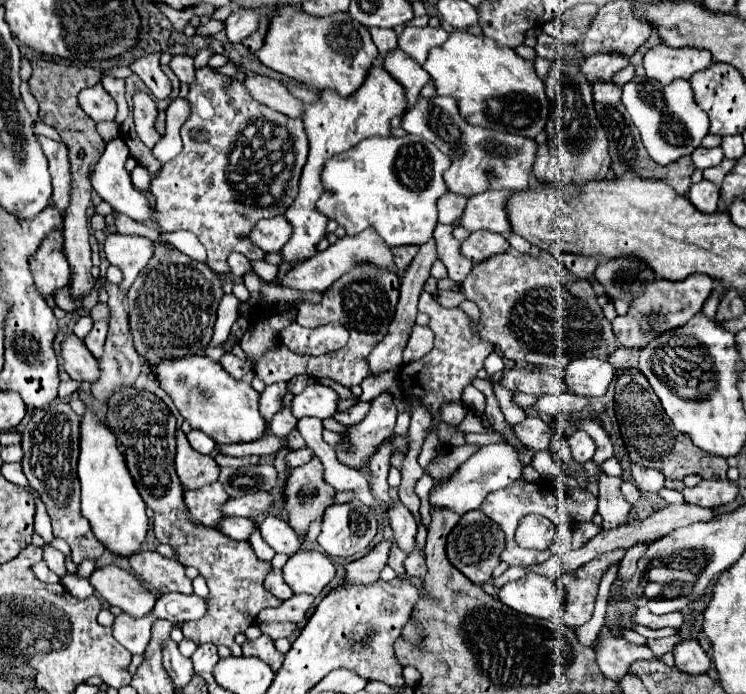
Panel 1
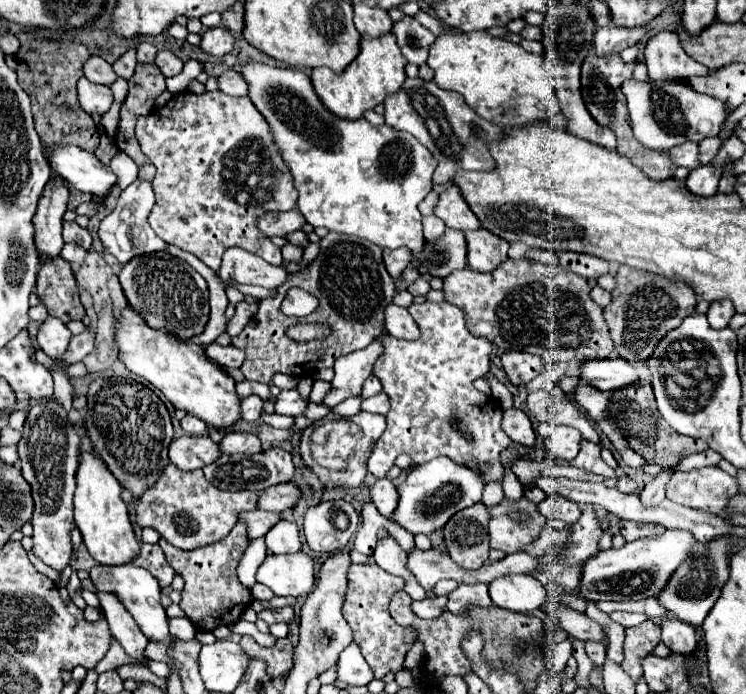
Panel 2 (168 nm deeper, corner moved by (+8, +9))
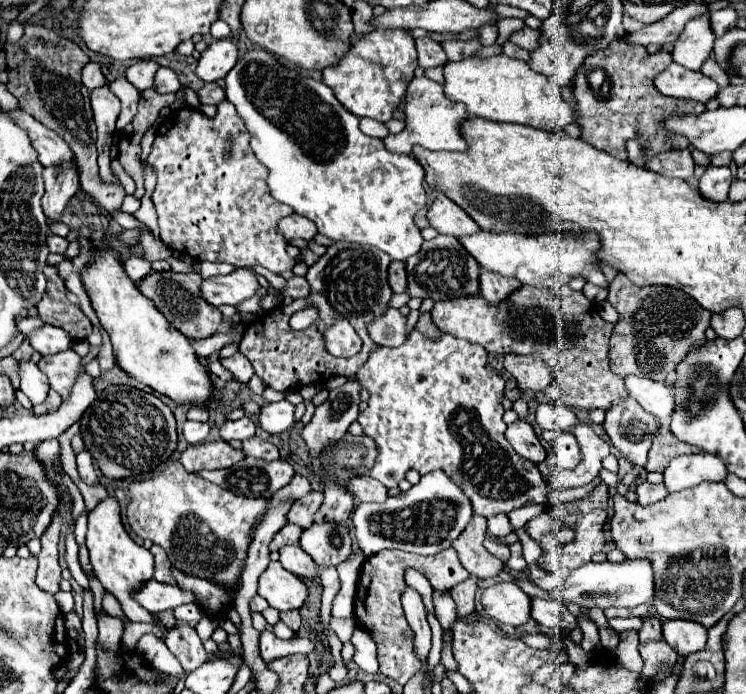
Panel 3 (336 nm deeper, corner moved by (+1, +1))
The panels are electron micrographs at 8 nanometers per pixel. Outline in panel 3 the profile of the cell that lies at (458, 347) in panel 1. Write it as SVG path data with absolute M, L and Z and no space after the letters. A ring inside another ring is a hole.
M414 329L402 347L378 347L354 375L354 379L370 391L368 409L358 415L364 435L370 435L378 449L378 457L368 475L386 487L398 487L410 469L420 475L440 469L468 495L468 499L472 499L474 513L486 519L530 503L544 505L550 493L538 467L520 459L520 455L508 447L504 437L506 423L502 421L504 379L490 371L486 363L488 353L484 347L446 333L442 333L438 341L430 341Z

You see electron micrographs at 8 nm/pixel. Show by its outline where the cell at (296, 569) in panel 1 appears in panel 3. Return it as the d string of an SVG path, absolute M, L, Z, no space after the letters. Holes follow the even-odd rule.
M276 561L270 563L270 567L260 575L258 595L264 597L270 603L270 607L278 611L288 611L302 607L308 595L308 587L302 579L286 571L280 565L280 561Z

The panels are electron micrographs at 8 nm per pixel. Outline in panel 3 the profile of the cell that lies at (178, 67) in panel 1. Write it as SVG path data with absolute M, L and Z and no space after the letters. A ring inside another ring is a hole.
M160 67L154 75L154 91L156 93L176 93L180 89L180 81L170 67Z

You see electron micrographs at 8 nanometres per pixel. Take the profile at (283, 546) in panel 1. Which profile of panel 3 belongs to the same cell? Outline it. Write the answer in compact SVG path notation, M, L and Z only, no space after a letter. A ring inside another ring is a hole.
M288 545L280 549L280 563L284 569L292 571L294 575L298 575L300 579L316 579L316 565L312 563L312 559L308 555L304 555L300 545Z

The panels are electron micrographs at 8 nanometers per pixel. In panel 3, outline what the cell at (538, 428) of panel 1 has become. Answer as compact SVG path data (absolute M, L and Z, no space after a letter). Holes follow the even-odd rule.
M514 421L506 429L506 439L516 449L516 453L532 463L542 463L546 459L546 449L540 445L534 429L526 421Z

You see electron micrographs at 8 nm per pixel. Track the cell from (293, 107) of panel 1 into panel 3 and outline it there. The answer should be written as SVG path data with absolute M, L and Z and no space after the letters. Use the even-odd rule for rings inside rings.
M208 83L208 85L204 85L198 91L198 101L202 105L218 105L224 99L226 99L226 95L224 95L224 91L216 83Z

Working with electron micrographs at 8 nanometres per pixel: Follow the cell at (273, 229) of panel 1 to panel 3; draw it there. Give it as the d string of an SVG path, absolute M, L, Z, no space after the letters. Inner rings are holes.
M290 215L290 217L284 217L280 221L280 233L290 241L290 239L314 239L314 235L318 233L316 231L316 225L308 219L308 217L302 217L302 215Z

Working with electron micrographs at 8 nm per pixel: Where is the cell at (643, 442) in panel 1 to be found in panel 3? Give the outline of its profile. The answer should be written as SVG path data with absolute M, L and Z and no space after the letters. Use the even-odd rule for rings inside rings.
M660 427L660 433L654 437L654 445L648 455L646 471L664 471L674 457L684 453L696 453L696 451L700 449L694 449L692 445L678 441L668 427Z

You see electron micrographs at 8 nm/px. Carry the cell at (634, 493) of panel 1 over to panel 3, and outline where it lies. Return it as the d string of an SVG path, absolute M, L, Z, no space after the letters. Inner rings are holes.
M646 481L646 483L642 483L642 485L636 487L636 495L638 495L638 503L640 505L650 505L654 501L662 501L668 495L668 491L666 491L664 483L652 485L652 483Z

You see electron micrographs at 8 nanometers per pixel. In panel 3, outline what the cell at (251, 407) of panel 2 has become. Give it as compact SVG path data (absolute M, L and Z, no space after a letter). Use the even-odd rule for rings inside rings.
M242 417L238 421L226 421L222 427L220 427L220 439L222 441L232 441L232 439L250 439L254 437L254 431L256 431L256 423L248 417Z

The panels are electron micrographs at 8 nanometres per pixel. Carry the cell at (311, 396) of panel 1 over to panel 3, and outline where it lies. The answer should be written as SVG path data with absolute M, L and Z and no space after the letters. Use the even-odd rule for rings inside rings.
M286 399L280 403L268 403L260 409L258 423L268 433L282 433L294 425L294 405Z

